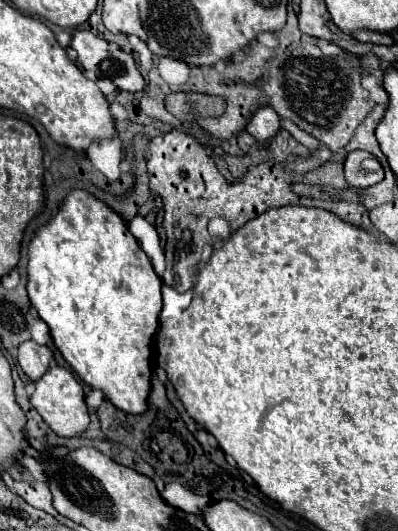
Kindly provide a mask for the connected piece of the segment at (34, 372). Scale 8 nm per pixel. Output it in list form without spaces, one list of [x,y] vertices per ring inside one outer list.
[[[24,341],[18,349],[18,363],[32,381],[40,379],[48,371],[50,361],[52,361],[52,349],[46,345]]]

